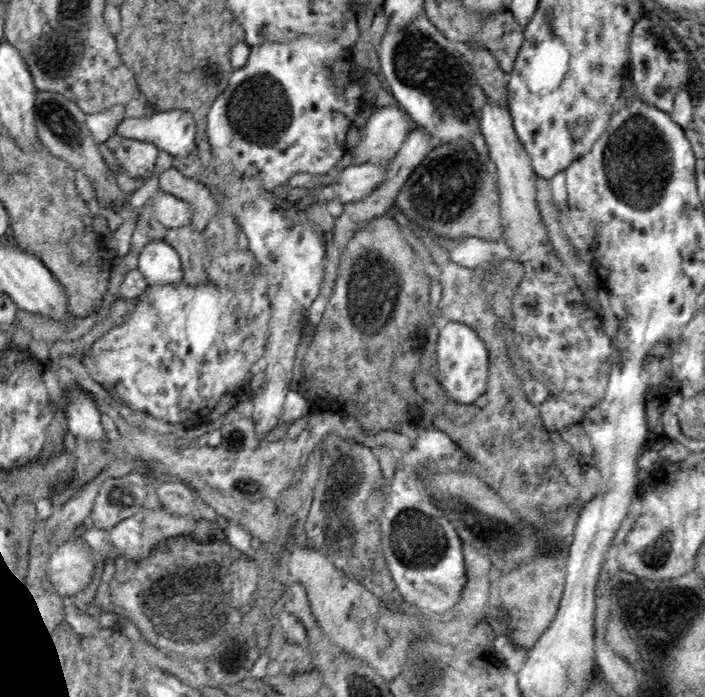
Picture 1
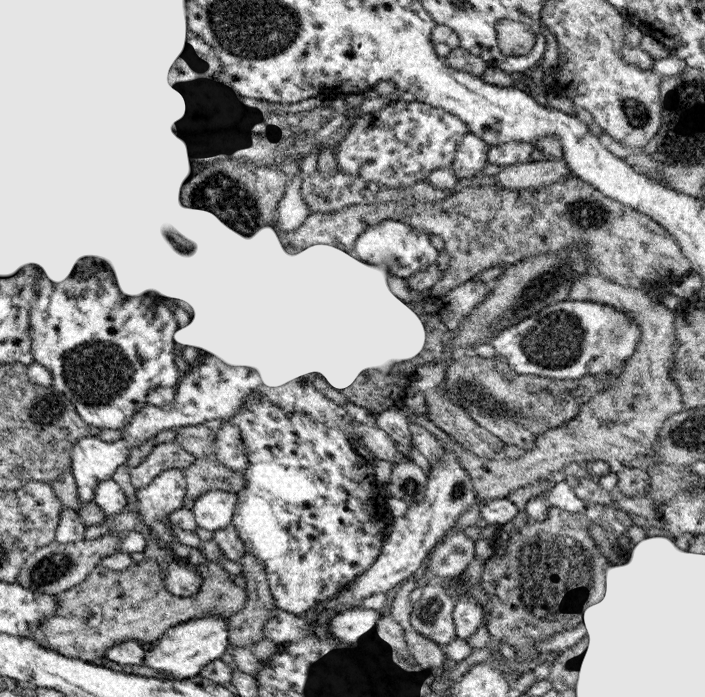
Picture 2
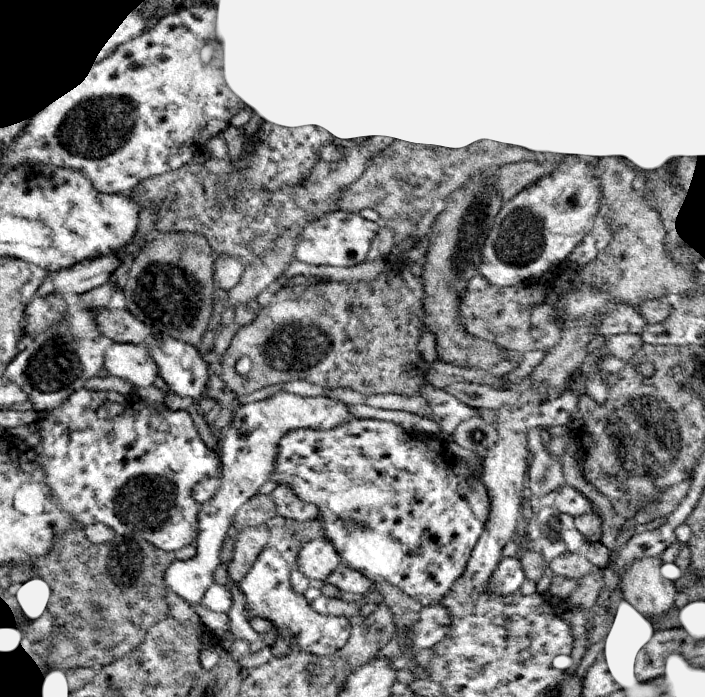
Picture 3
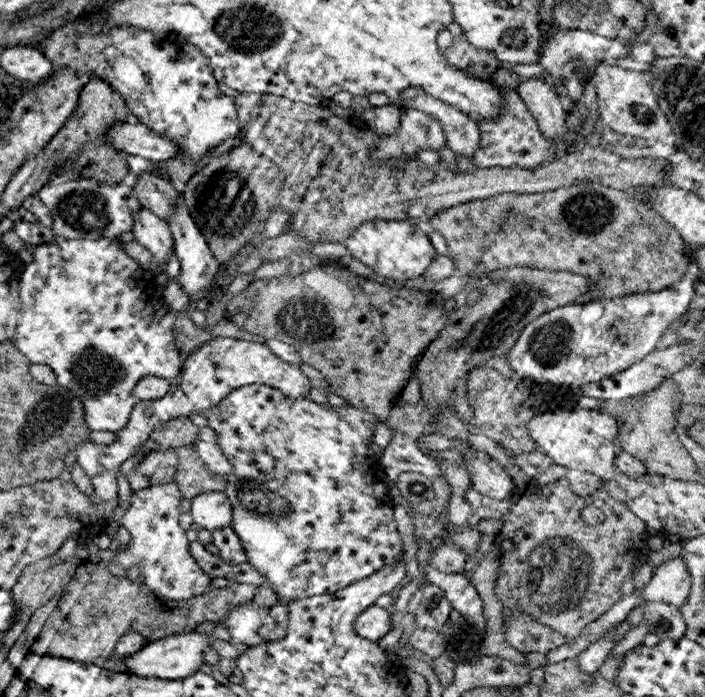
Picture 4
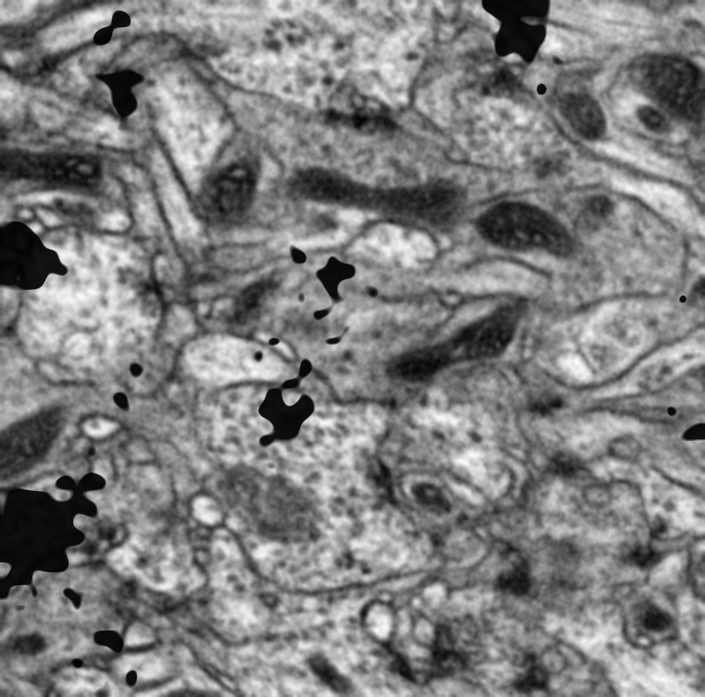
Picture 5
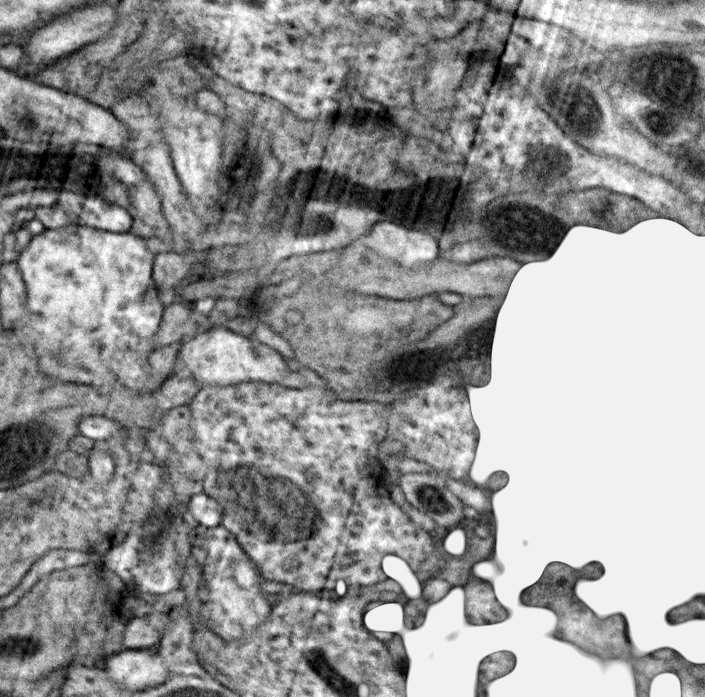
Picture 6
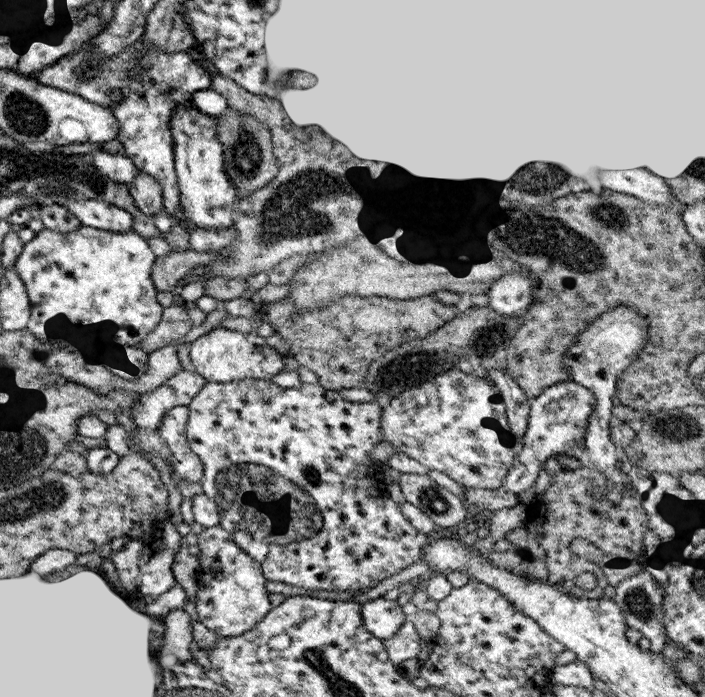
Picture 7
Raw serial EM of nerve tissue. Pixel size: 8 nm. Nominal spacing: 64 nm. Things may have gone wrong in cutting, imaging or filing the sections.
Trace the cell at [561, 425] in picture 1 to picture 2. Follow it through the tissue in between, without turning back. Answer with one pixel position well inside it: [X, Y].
[470, 154]

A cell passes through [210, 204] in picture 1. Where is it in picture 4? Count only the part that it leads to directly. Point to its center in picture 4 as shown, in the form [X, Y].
[156, 470]

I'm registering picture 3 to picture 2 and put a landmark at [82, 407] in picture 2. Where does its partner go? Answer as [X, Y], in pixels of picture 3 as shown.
[152, 539]

